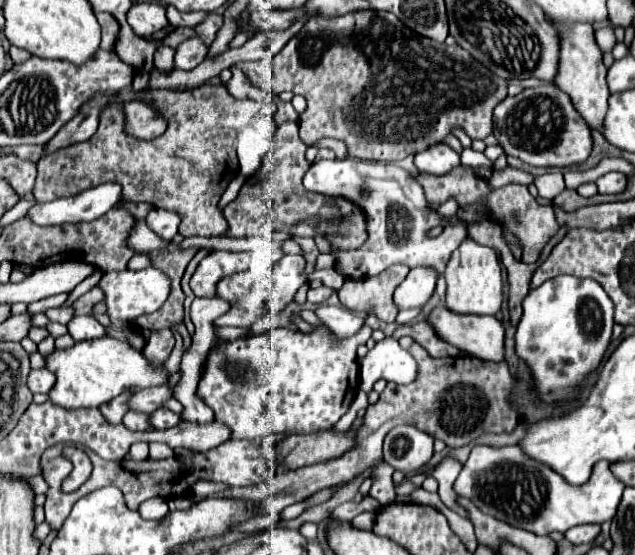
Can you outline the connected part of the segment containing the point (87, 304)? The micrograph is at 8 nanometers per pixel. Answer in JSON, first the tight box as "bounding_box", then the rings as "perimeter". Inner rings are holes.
{"bounding_box":[72,288,104,316],"perimeter":[[[94,288],[94,290],[90,290],[88,294],[84,294],[80,300],[76,300],[74,304],[72,304],[72,308],[74,308],[74,316],[80,316],[80,314],[92,314],[92,310],[94,310],[94,306],[98,304],[98,302],[102,302],[104,300],[104,292],[100,290],[100,288]]]}

